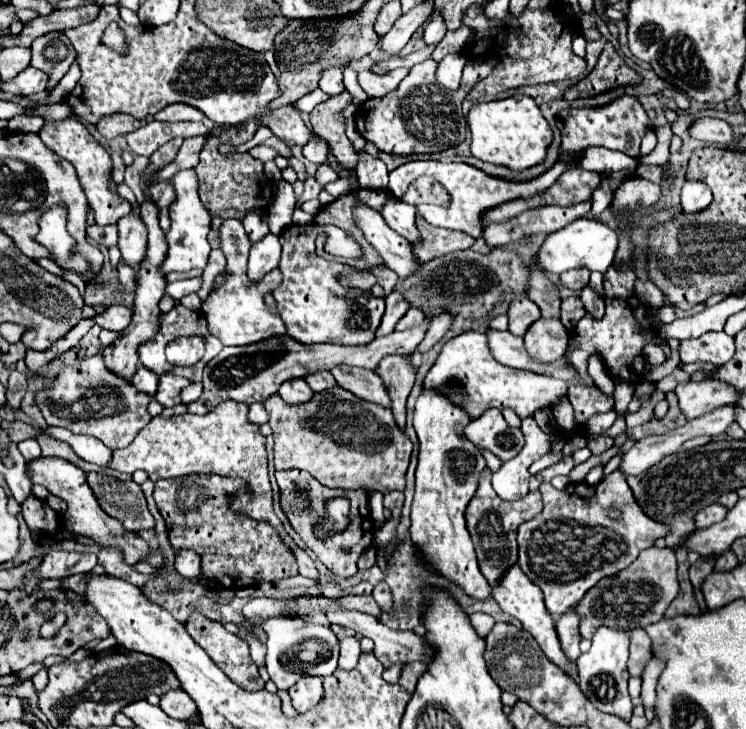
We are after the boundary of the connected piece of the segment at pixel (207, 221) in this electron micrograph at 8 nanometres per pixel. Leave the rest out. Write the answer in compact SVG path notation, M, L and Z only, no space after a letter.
M183 169L171 177L171 183L175 187L175 201L169 205L169 217L171 217L171 231L167 233L167 257L161 263L161 271L189 271L189 269L203 269L207 265L209 257L209 225L211 225L211 213L205 209L197 195L197 173L195 169Z

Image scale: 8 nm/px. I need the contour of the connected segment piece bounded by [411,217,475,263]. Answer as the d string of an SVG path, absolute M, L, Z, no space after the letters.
M417 217L415 225L421 233L421 241L411 243L411 247L413 247L413 255L417 257L419 263L425 263L425 261L431 261L435 257L447 255L451 251L469 249L475 243L475 239L469 237L467 233L429 225L423 217Z

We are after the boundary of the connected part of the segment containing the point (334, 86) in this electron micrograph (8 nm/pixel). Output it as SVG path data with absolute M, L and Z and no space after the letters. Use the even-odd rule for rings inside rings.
M329 69L329 71L325 71L325 73L321 75L319 87L321 87L327 95L331 95L331 97L343 93L343 91L345 91L345 85L343 85L343 69Z

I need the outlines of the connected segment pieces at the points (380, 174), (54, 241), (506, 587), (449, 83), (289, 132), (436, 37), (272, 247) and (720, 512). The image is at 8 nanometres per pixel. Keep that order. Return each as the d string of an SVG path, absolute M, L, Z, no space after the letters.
M359 151L359 163L357 163L357 177L361 187L373 187L373 189L385 189L387 187L387 167L381 159L371 157L367 151Z
M57 205L57 209L49 209L49 213L41 217L39 227L41 231L37 235L37 241L41 241L41 245L45 245L53 253L53 261L57 265L67 271L77 269L77 273L85 269L85 261L69 255L73 247L73 237L65 229L65 209L61 209L61 205Z
M517 563L511 565L511 567L503 573L503 577L497 581L495 587L491 587L491 595L493 595L493 599L499 603L499 607L501 607L505 613L509 613L509 615L515 617L517 621L521 621L523 629L533 635L533 639L539 643L539 647L543 649L543 653L545 653L551 661L557 661L557 665L561 665L561 669L565 669L571 677L577 675L577 669L575 669L573 665L569 665L569 663L565 661L565 655L561 653L561 645L559 645L557 633L555 633L555 623L553 623L551 615L549 615L549 611L545 609L541 589L539 589L535 583L529 581L529 577L521 571L521 567L519 567Z
M461 53L449 54L438 64L436 79L449 89L457 89L460 85L462 71L467 60Z
M285 105L281 109L275 109L271 115L261 117L261 123L271 127L271 131L287 141L293 141L297 145L307 145L311 139L321 139L315 131L311 131L303 119L299 117L299 111L291 105Z
M433 9L431 21L429 21L429 23L425 25L425 29L423 29L423 41L425 41L427 45L435 45L435 43L439 43L439 41L443 39L445 33L447 33L445 19L443 19L443 15L441 15L439 9Z
M267 233L261 241L253 243L249 251L249 279L259 281L269 269L275 269L281 259L281 243L279 237L273 233Z
M713 503L713 505L705 507L705 509L701 509L701 513L697 513L695 527L701 529L701 527L709 527L713 523L719 523L719 521L723 521L727 517L727 513L729 513L727 507L719 505L719 503Z

